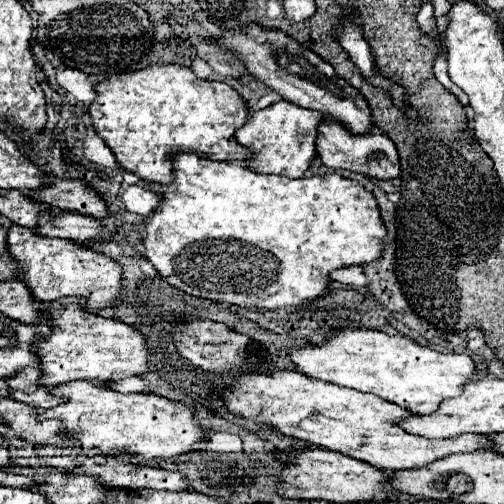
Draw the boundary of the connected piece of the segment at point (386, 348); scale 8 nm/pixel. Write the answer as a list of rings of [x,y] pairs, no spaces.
[[[368,328],[332,330],[322,344],[292,348],[290,360],[308,378],[360,392],[372,392],[414,414],[430,414],[442,400],[460,396],[464,384],[476,374],[476,366],[468,354],[436,352],[412,342],[406,336],[388,336],[380,330]]]

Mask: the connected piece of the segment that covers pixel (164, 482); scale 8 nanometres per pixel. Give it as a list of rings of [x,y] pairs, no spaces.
[[[92,456],[68,474],[94,476],[100,484],[112,488],[152,488],[170,492],[188,488],[188,480],[180,472],[122,462],[122,456]]]

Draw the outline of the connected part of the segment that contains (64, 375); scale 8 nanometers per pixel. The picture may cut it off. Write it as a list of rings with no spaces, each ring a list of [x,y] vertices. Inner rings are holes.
[[[76,302],[50,310],[46,316],[50,318],[52,326],[50,338],[32,342],[32,350],[40,360],[40,386],[52,388],[72,380],[108,382],[146,372],[150,350],[146,338],[132,326],[92,314],[80,308]]]

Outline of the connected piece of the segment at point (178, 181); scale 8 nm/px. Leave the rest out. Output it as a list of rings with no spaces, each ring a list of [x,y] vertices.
[[[180,152],[172,158],[172,166],[174,166],[174,180],[166,186],[160,188],[160,204],[156,208],[156,212],[152,212],[152,216],[148,216],[144,230],[146,230],[146,238],[142,240],[146,252],[146,260],[158,270],[158,274],[174,288],[180,288],[186,294],[198,296],[198,298],[208,298],[208,300],[218,300],[218,302],[228,302],[228,304],[236,304],[242,308],[280,308],[280,306],[298,306],[304,300],[314,300],[318,296],[322,296],[322,292],[326,292],[328,284],[330,284],[330,272],[336,268],[344,268],[344,266],[360,266],[366,262],[374,262],[382,256],[382,248],[384,248],[384,234],[386,228],[382,224],[378,206],[376,206],[376,198],[364,190],[362,184],[358,184],[356,180],[348,180],[342,178],[338,174],[322,174],[322,176],[310,176],[310,178],[300,178],[300,180],[292,180],[292,178],[284,178],[284,176],[272,176],[272,174],[258,174],[252,172],[250,168],[244,166],[236,166],[232,162],[212,162],[208,158],[200,158],[196,154],[188,154],[188,152]]]

